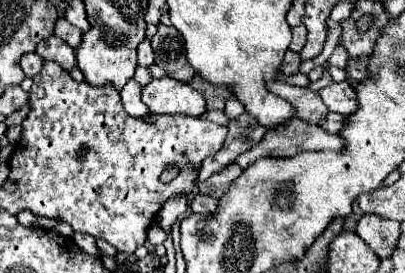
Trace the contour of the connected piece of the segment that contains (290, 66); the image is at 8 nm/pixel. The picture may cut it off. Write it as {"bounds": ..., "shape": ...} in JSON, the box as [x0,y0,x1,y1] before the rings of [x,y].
{"bounds":[280,51,300,75],"shape":[[[286,51],[284,61],[280,65],[280,73],[282,75],[292,75],[292,73],[298,71],[298,65],[300,65],[300,55],[298,53],[292,53],[292,51]]]}

